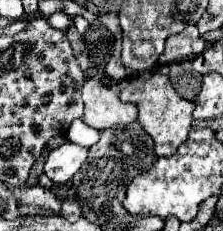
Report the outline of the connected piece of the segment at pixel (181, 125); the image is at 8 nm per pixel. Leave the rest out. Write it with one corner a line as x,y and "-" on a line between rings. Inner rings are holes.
149,71
145,75
137,75
129,79
129,85
121,91
119,95
123,101
129,101
137,105
139,115
137,121
143,125
143,129
151,135
155,141
155,153
159,157
169,157
177,151
181,143
187,141
189,131
191,131
191,113
195,109
193,101
187,101
177,95
173,85
169,83
169,77
161,71

